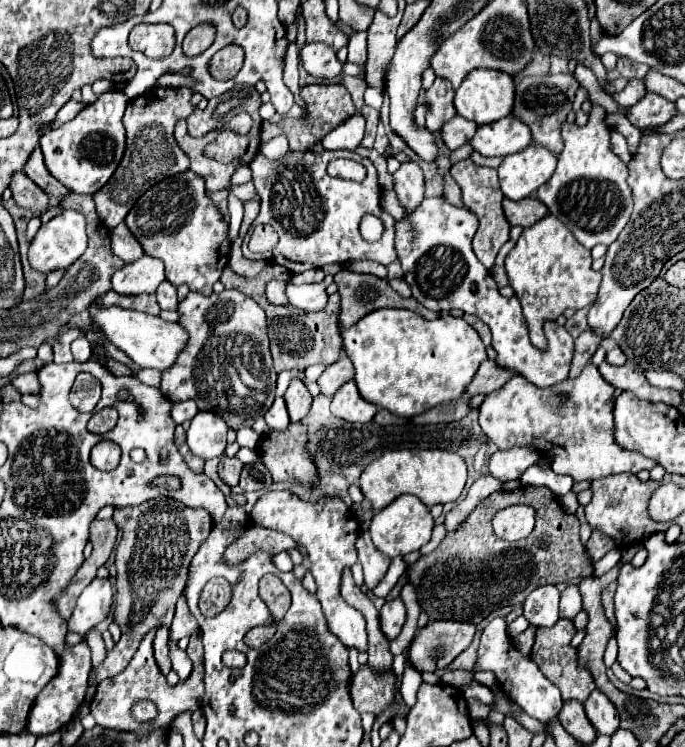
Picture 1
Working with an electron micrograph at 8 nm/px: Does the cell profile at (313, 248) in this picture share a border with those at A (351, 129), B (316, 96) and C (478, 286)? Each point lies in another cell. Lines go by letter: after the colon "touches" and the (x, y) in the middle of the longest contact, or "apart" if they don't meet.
A: touches (339, 149)
B: touches (301, 151)
C: touches (394, 240)

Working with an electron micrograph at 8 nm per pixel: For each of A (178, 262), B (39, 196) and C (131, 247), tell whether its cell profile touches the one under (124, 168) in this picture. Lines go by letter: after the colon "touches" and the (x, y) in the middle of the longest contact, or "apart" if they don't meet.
A: touches (150, 187)
B: apart
C: touches (116, 225)

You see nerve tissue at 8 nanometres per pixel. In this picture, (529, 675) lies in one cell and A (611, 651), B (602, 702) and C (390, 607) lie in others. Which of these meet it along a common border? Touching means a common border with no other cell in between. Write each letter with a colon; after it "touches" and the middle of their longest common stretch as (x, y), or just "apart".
A: apart
B: apart
C: apart

